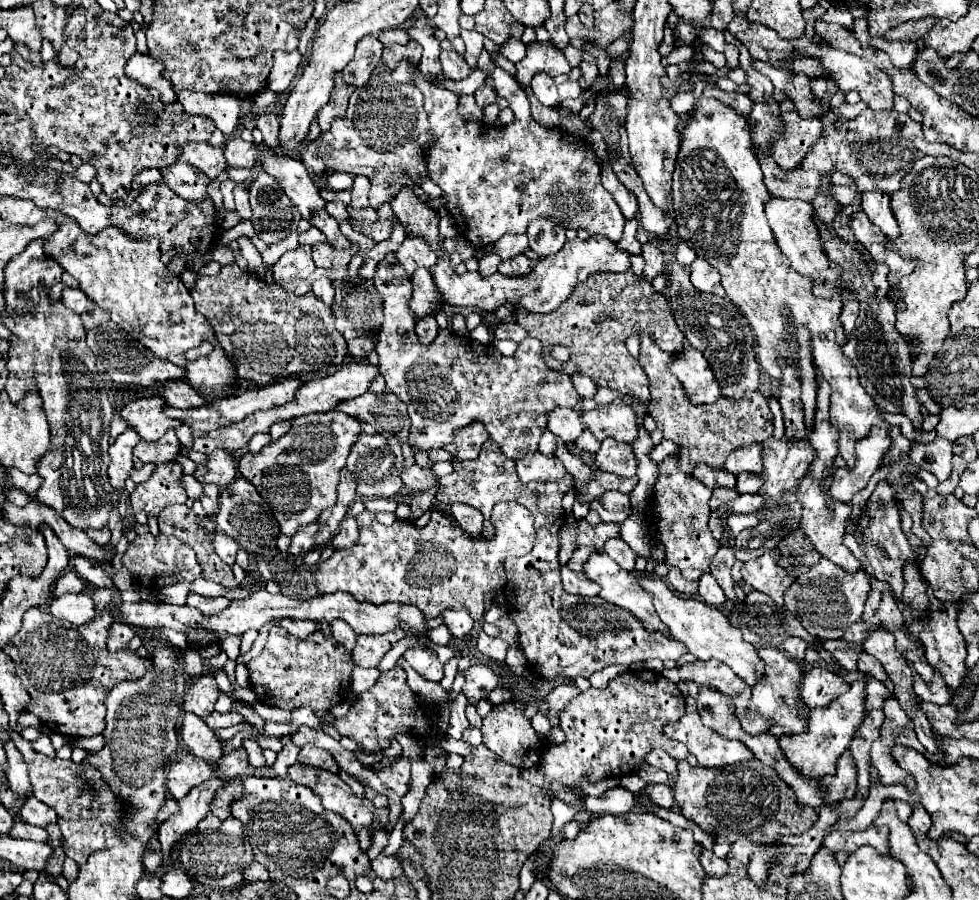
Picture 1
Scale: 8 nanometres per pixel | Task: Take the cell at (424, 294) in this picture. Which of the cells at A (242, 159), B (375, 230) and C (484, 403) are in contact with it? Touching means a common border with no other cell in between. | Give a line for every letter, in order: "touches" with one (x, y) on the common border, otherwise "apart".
A: apart
B: apart
C: touches (410, 298)

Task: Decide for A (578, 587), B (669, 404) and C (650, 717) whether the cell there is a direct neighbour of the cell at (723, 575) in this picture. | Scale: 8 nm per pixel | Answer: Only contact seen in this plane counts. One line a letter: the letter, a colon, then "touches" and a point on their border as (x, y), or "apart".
A: apart
B: apart
C: apart

